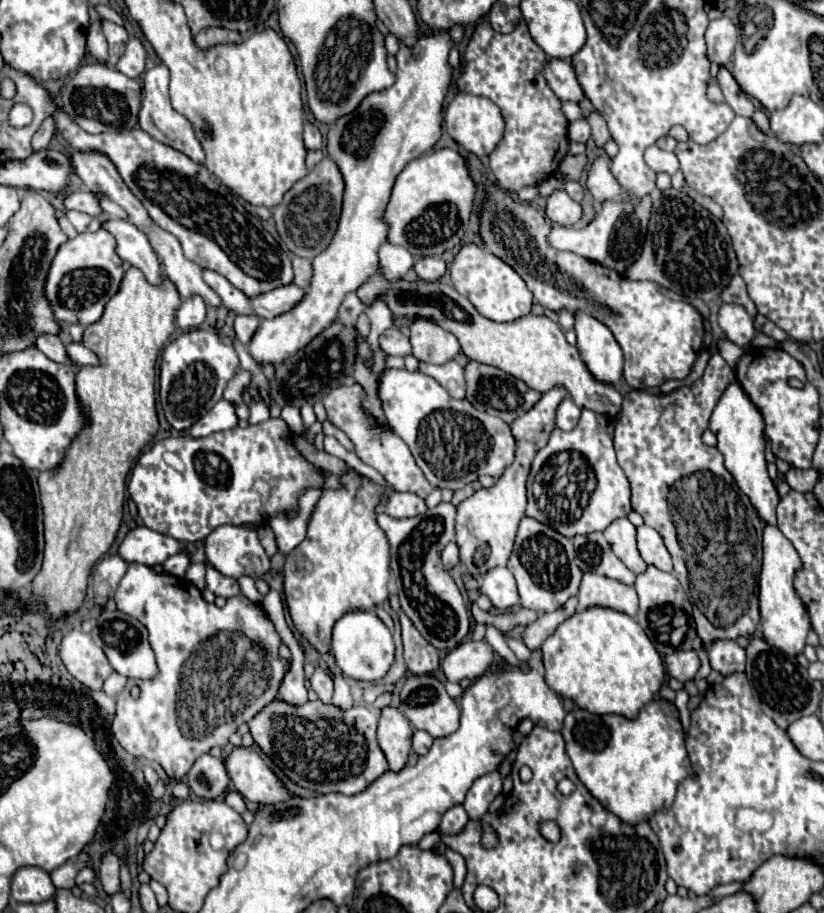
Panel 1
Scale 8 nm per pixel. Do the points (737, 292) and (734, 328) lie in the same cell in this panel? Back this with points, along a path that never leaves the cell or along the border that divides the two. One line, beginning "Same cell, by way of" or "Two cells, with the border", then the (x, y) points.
Two cells, with the border (721, 303), (738, 304), (739, 306), (743, 306), (743, 308), (746, 308), (747, 314), (749, 314), (749, 316), (751, 316), (752, 319), (754, 319)

